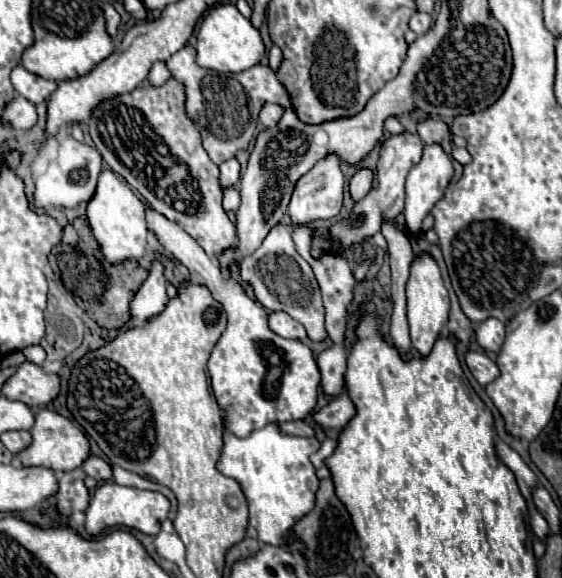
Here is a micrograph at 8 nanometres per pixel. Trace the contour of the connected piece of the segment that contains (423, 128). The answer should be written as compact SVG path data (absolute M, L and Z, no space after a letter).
M429 118L425 122L419 122L417 132L425 144L439 144L443 150L447 150L447 154L451 154L451 134L445 122Z

